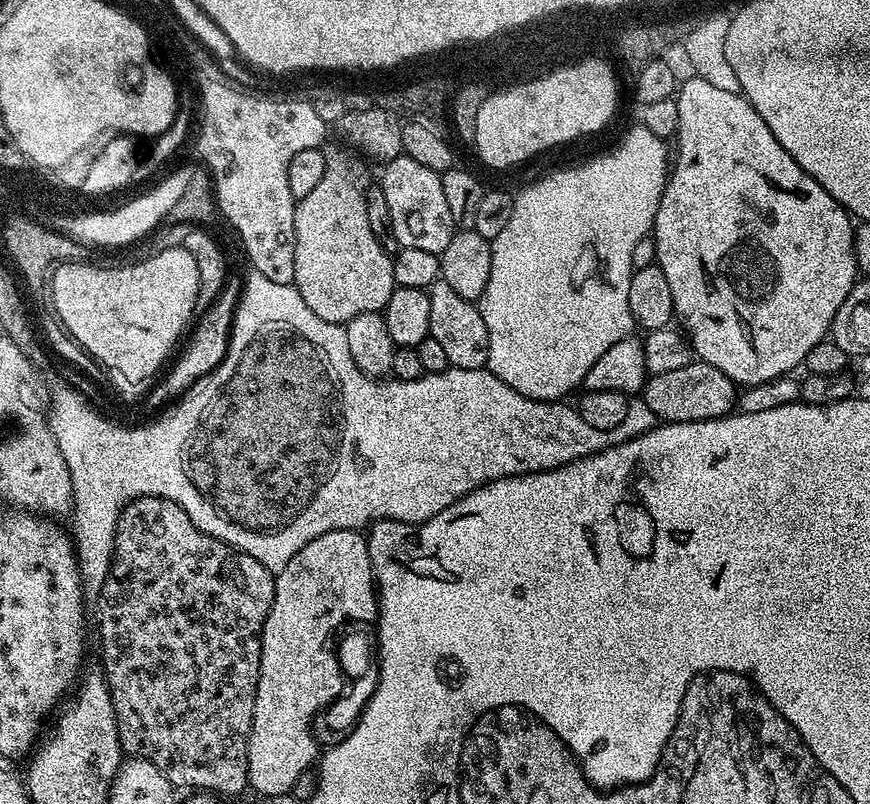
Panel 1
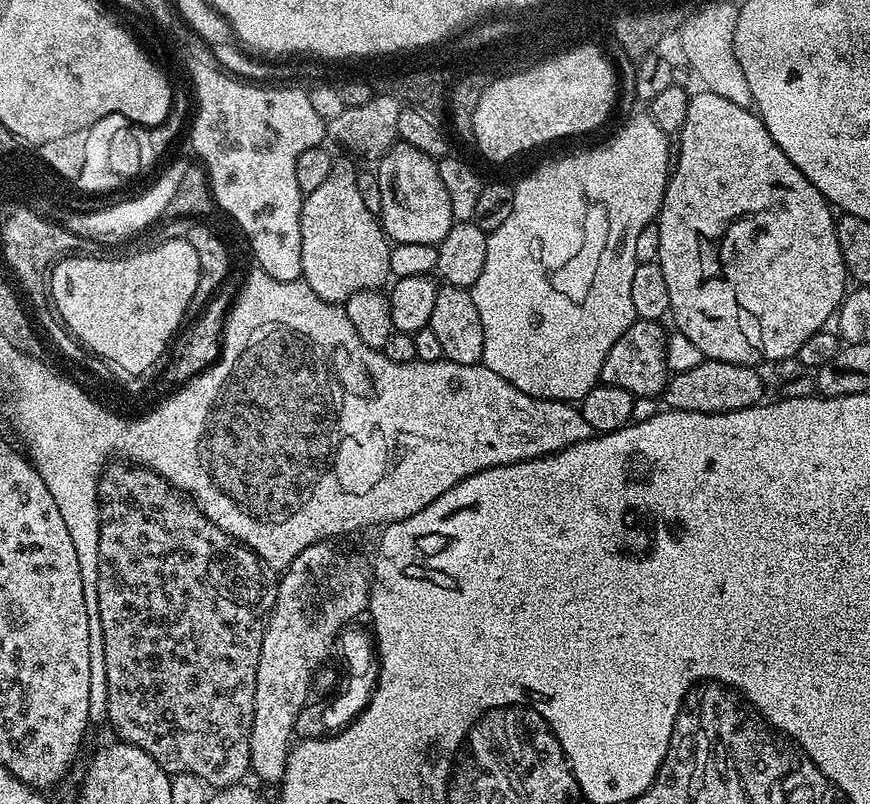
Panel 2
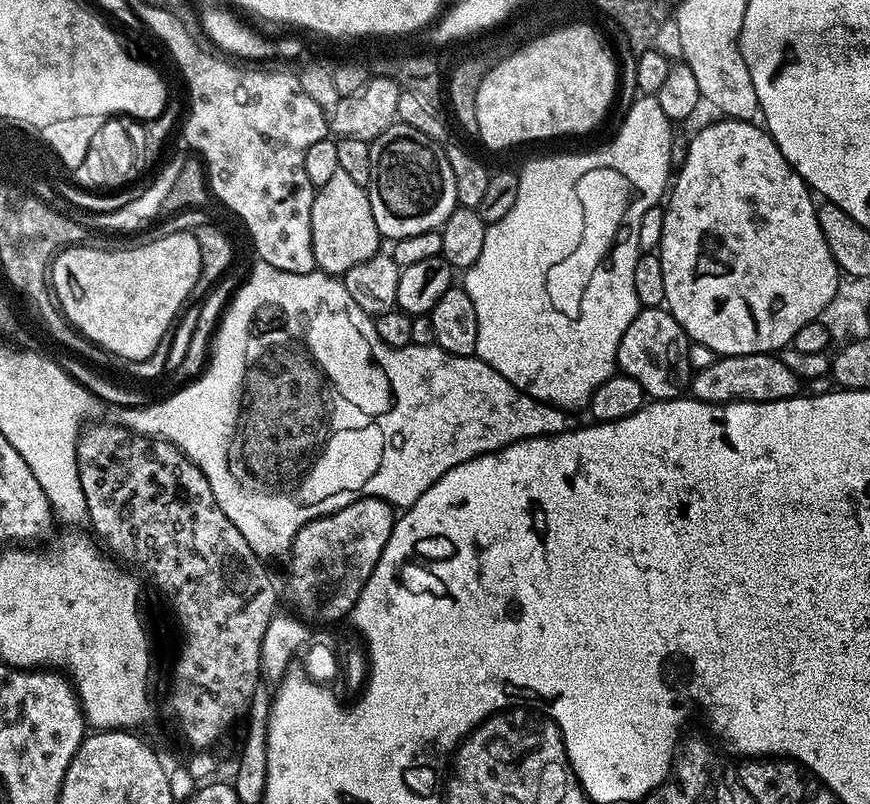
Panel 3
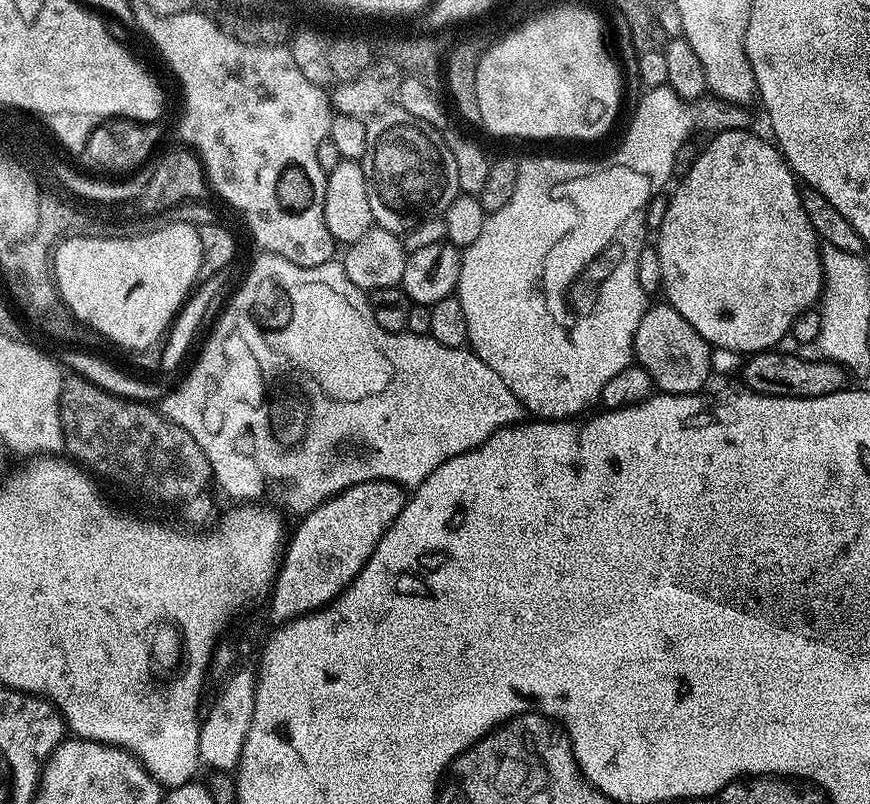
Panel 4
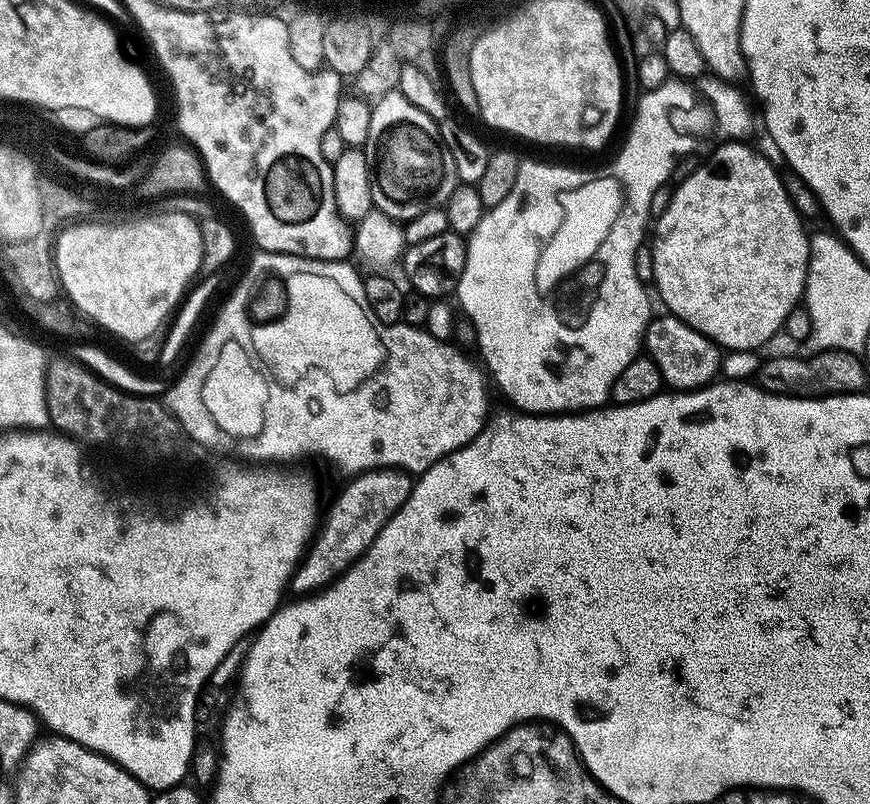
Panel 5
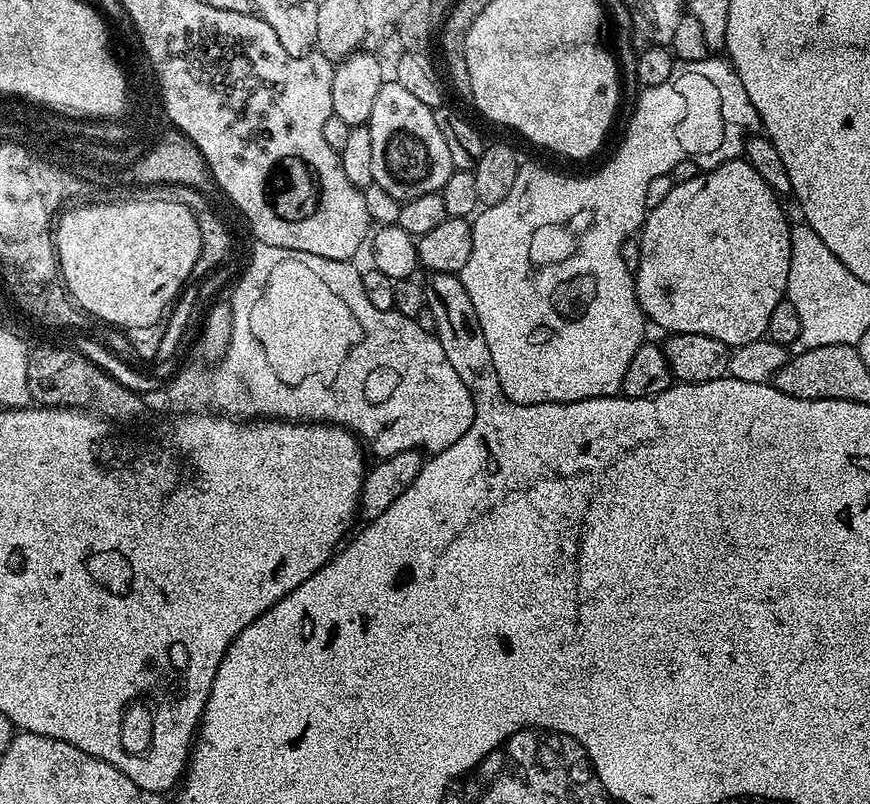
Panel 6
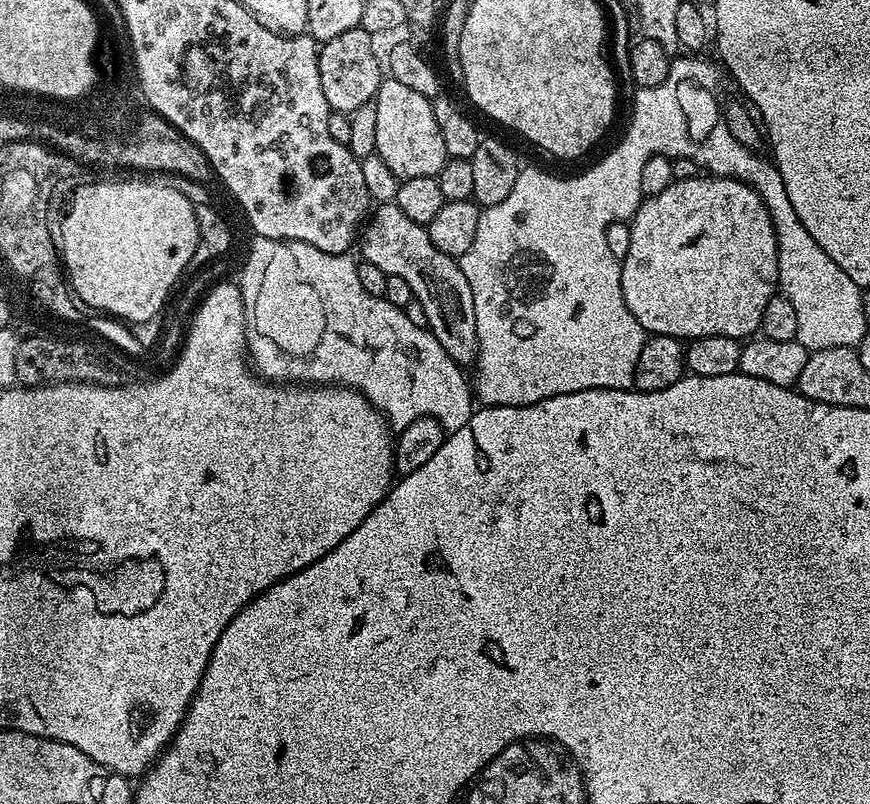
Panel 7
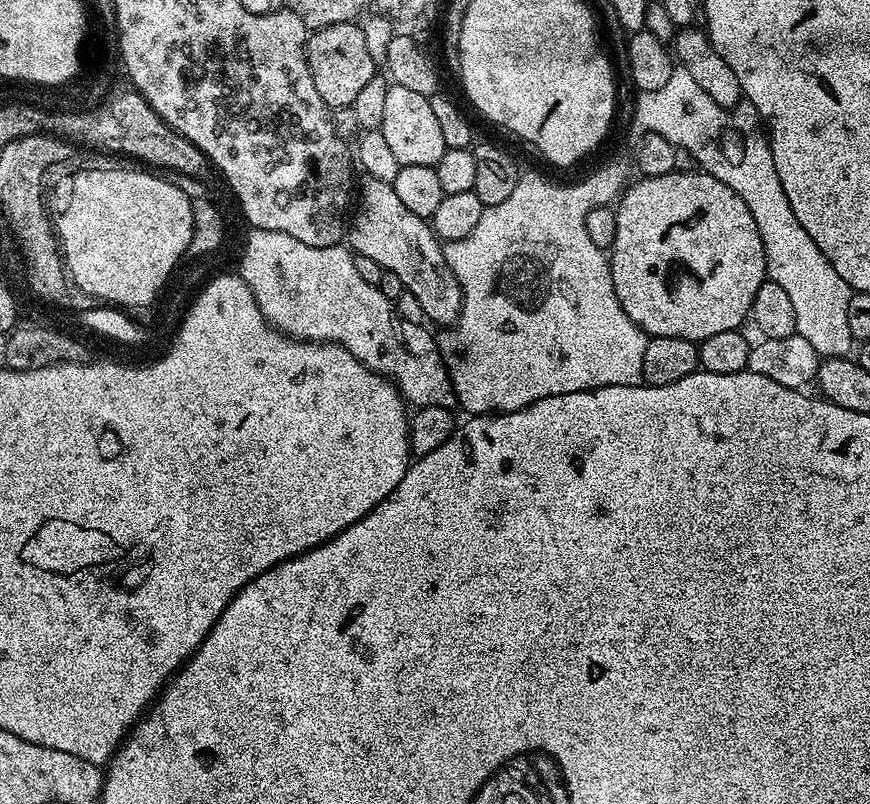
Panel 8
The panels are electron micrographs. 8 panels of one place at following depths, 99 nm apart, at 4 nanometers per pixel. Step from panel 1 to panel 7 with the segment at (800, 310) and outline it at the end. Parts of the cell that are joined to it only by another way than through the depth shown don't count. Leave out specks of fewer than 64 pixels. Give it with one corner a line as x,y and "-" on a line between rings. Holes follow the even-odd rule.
701,174
689,180
673,180
672,184
666,186
666,190
657,196
641,199
640,208
632,215
630,221
630,250
626,250
626,258
620,265
620,273
622,298
626,298
626,306
630,306
630,314
638,318
645,333
653,336
675,336
681,342
691,342
703,336
729,336
739,341
751,337
759,329
762,314
766,310
766,302
770,302
770,298
777,295
780,282
778,242
764,199
749,184
733,180
731,176
717,178
712,174

